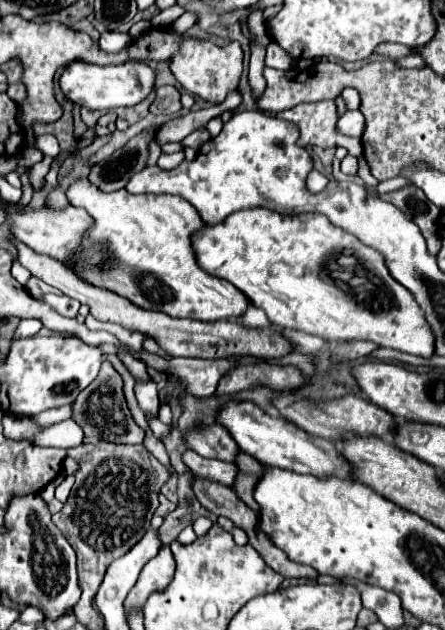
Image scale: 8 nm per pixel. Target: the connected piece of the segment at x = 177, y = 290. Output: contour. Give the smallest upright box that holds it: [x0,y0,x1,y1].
[67,181,251,321]

